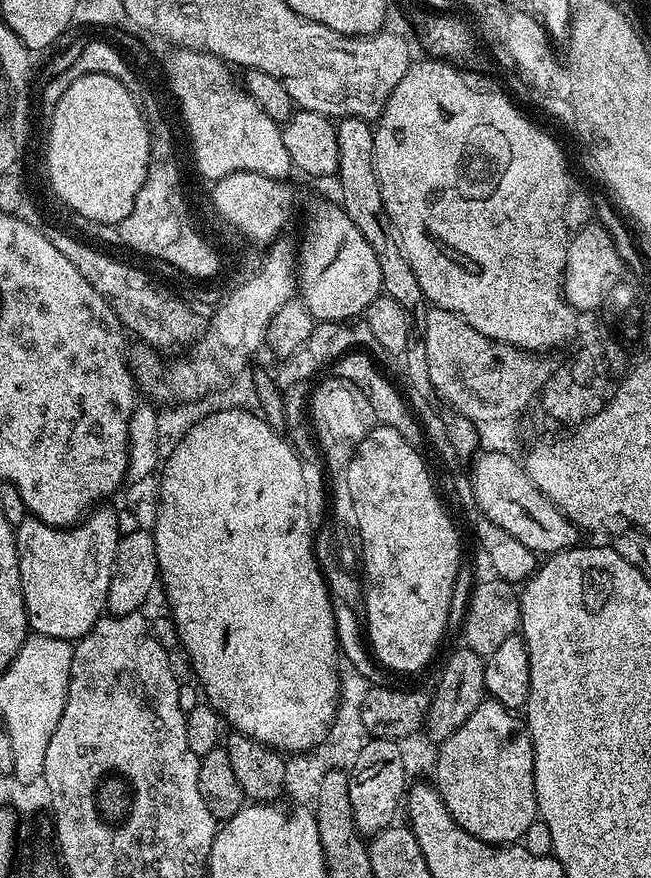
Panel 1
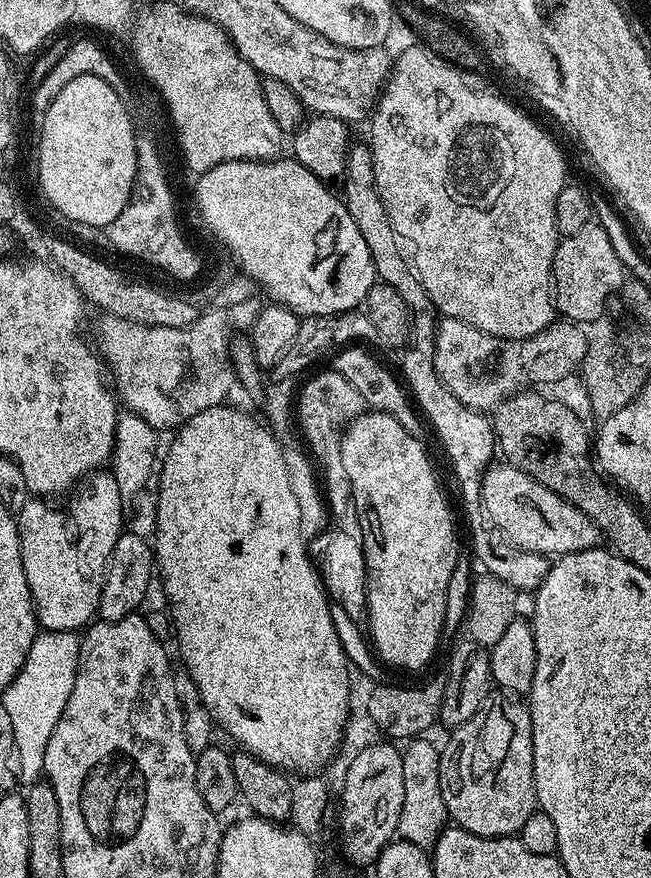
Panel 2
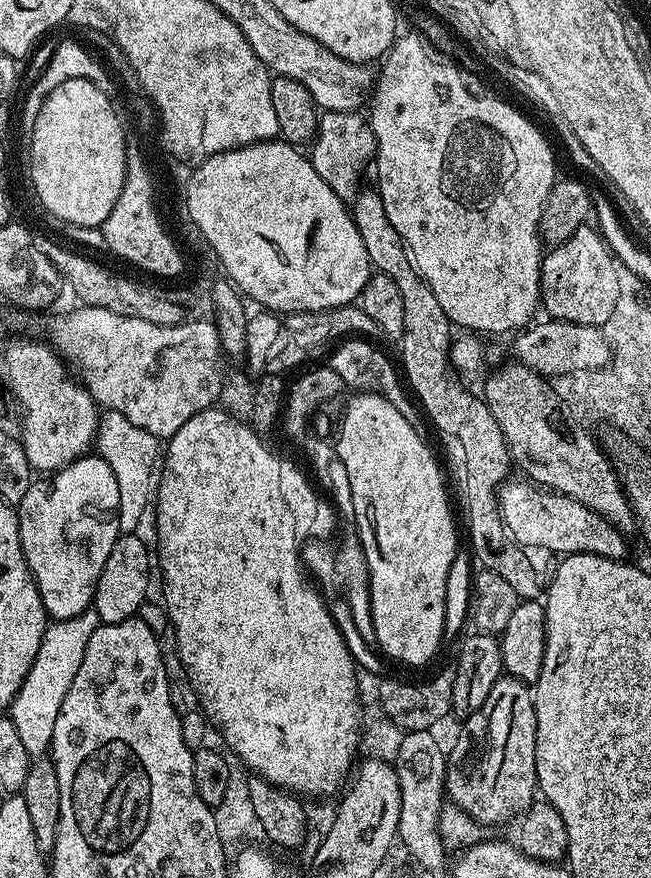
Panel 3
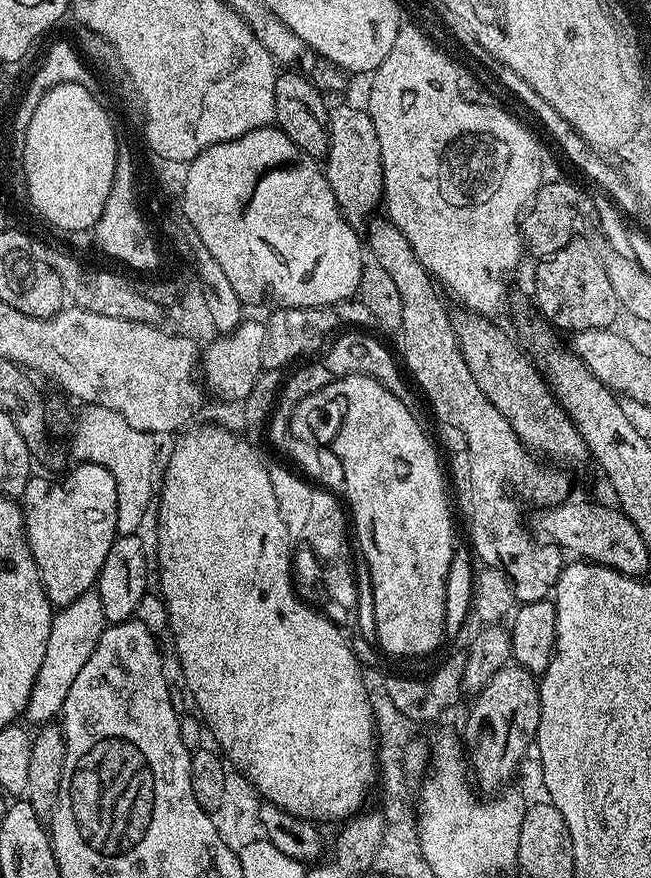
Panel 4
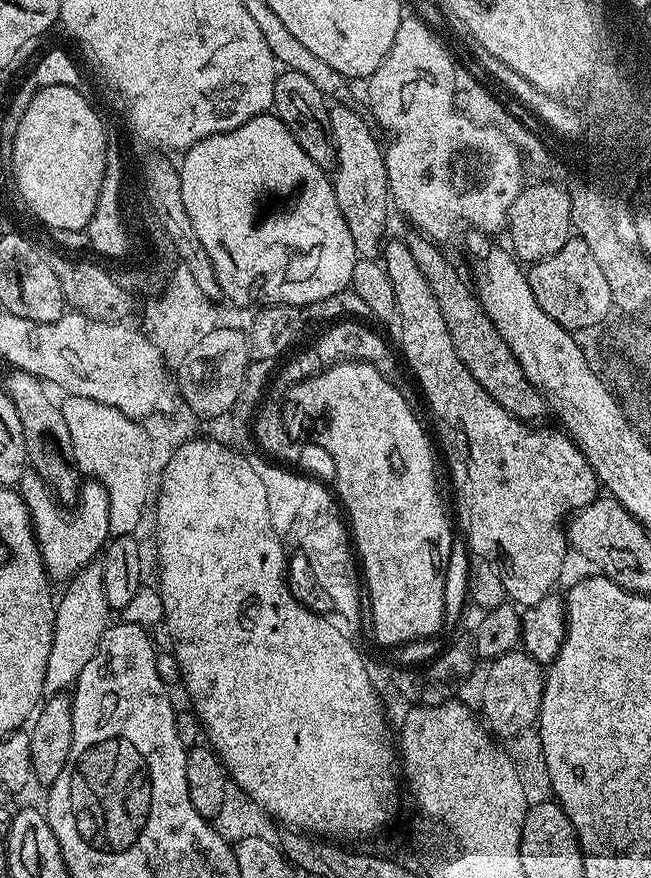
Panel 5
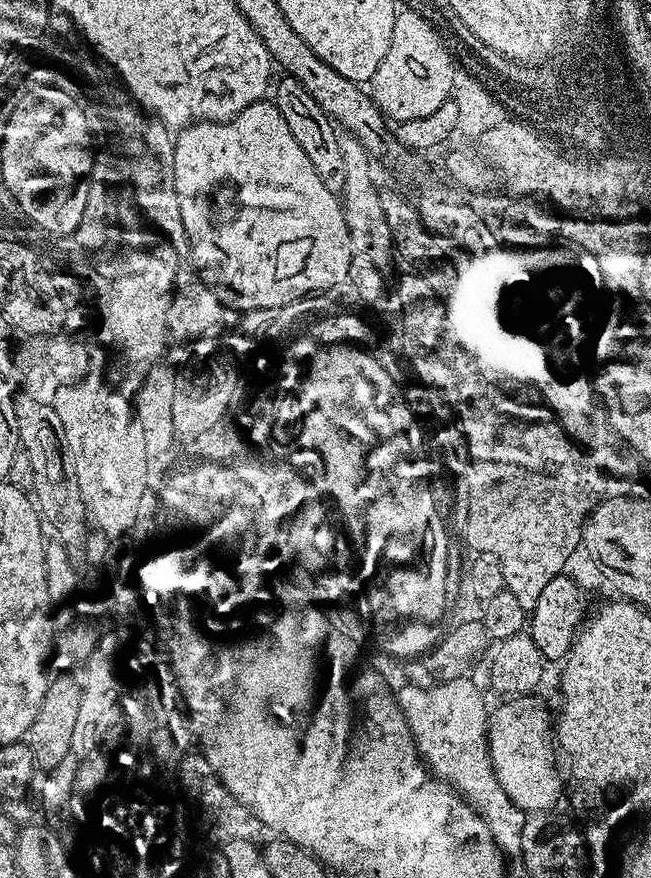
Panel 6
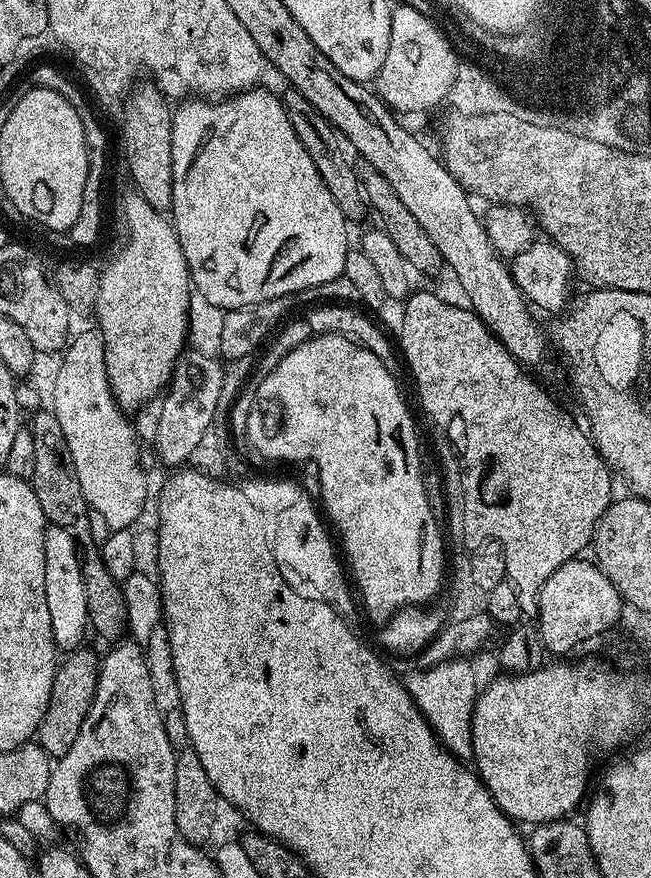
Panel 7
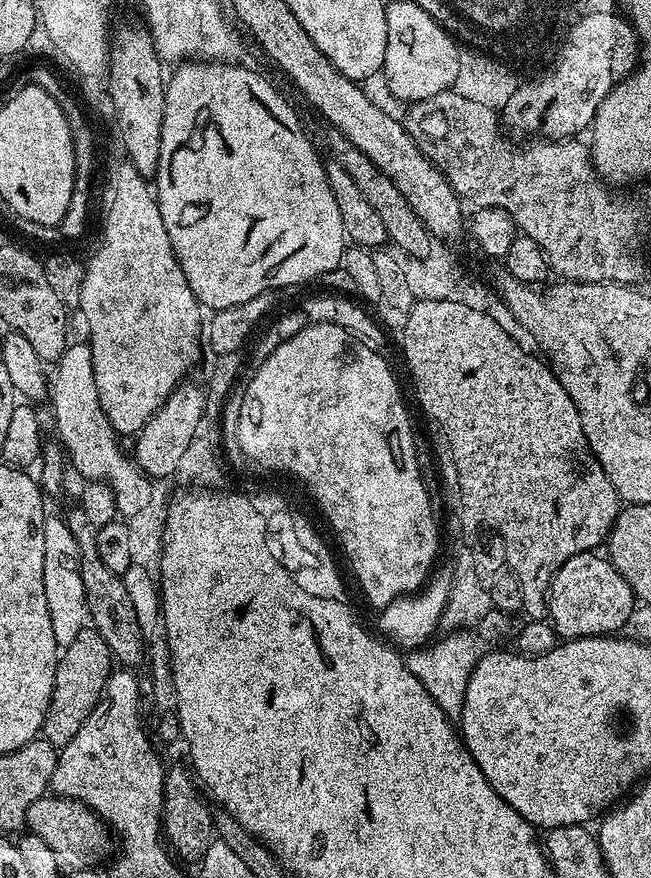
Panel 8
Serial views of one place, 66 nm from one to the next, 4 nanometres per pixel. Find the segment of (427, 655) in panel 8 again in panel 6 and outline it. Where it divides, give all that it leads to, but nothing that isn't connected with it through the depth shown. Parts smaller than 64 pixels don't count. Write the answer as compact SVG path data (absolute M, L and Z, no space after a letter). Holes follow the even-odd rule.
M464 678L457 685L445 685L445 688L436 689L427 694L405 696L400 701L400 708L404 711L406 722L412 731L412 737L416 748L420 752L420 759L426 765L429 772L445 784L455 788L473 810L483 818L490 834L496 839L496 845L505 857L519 857L522 850L522 826L526 814L512 799L502 790L498 778L494 774L494 766L490 762L490 750L488 749L488 717L489 705L484 705L484 696L480 688L471 678Z

